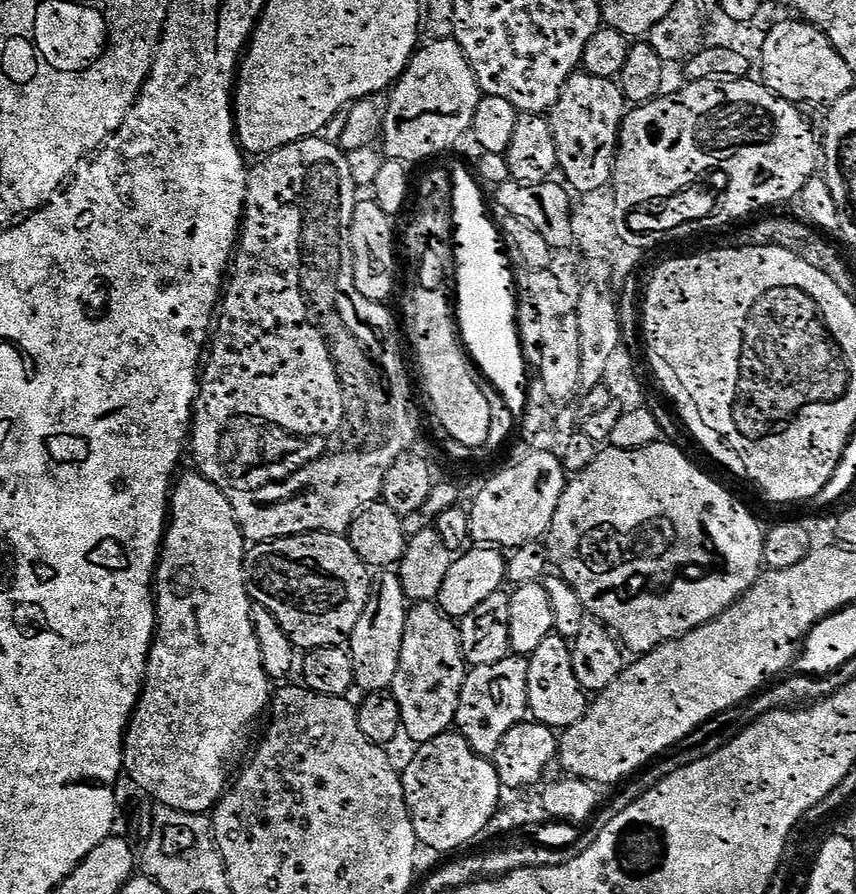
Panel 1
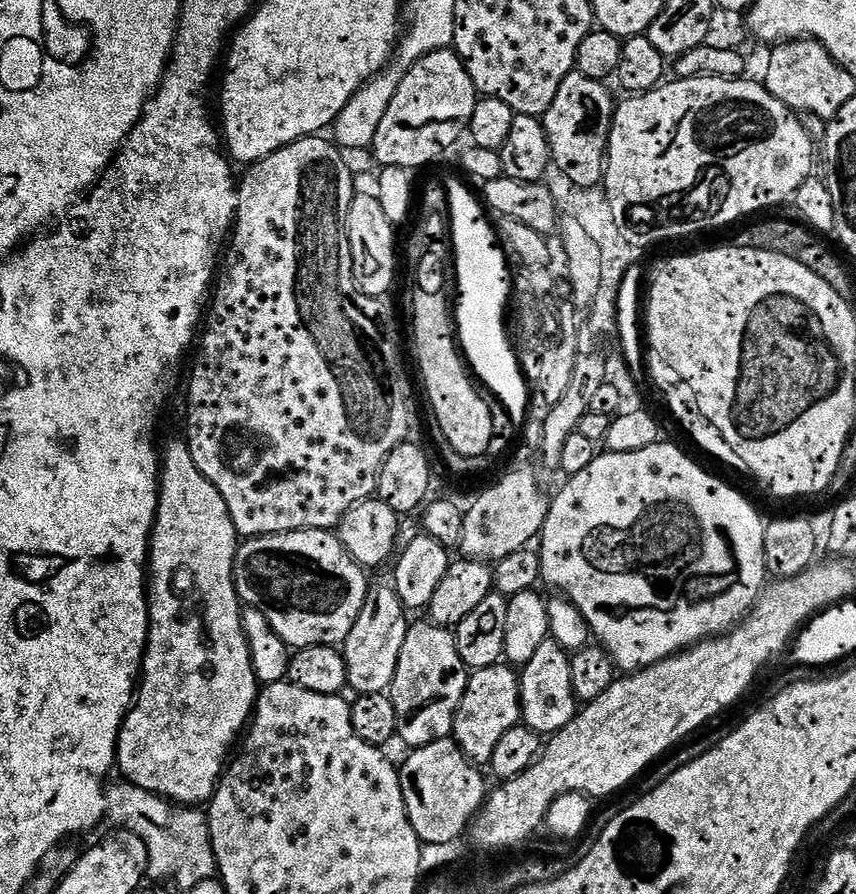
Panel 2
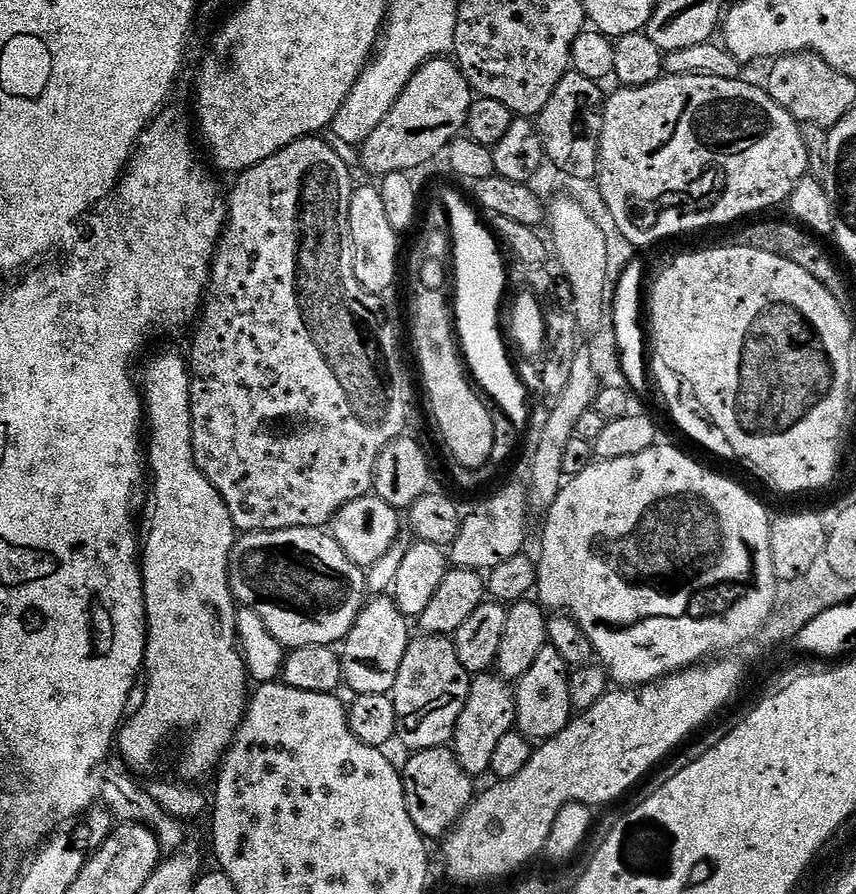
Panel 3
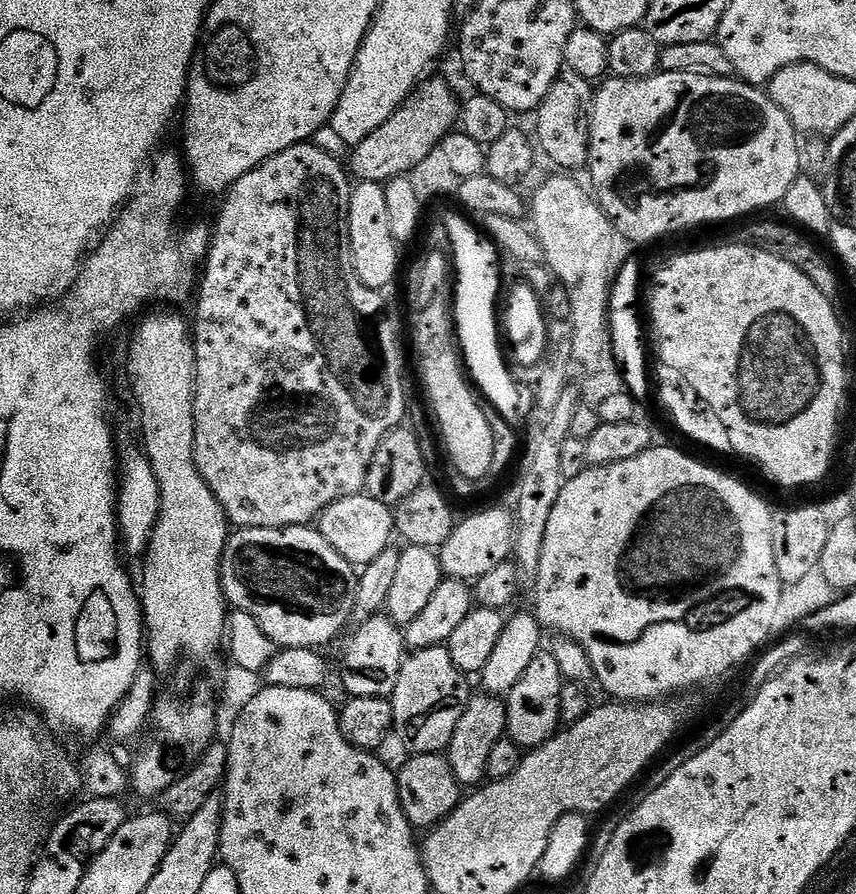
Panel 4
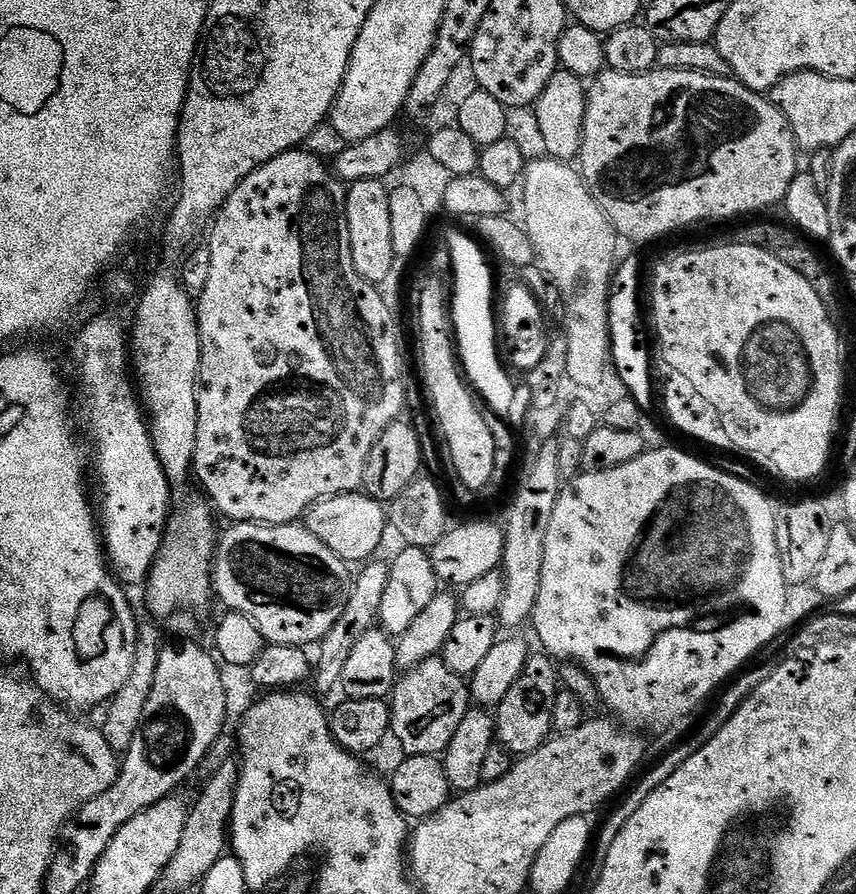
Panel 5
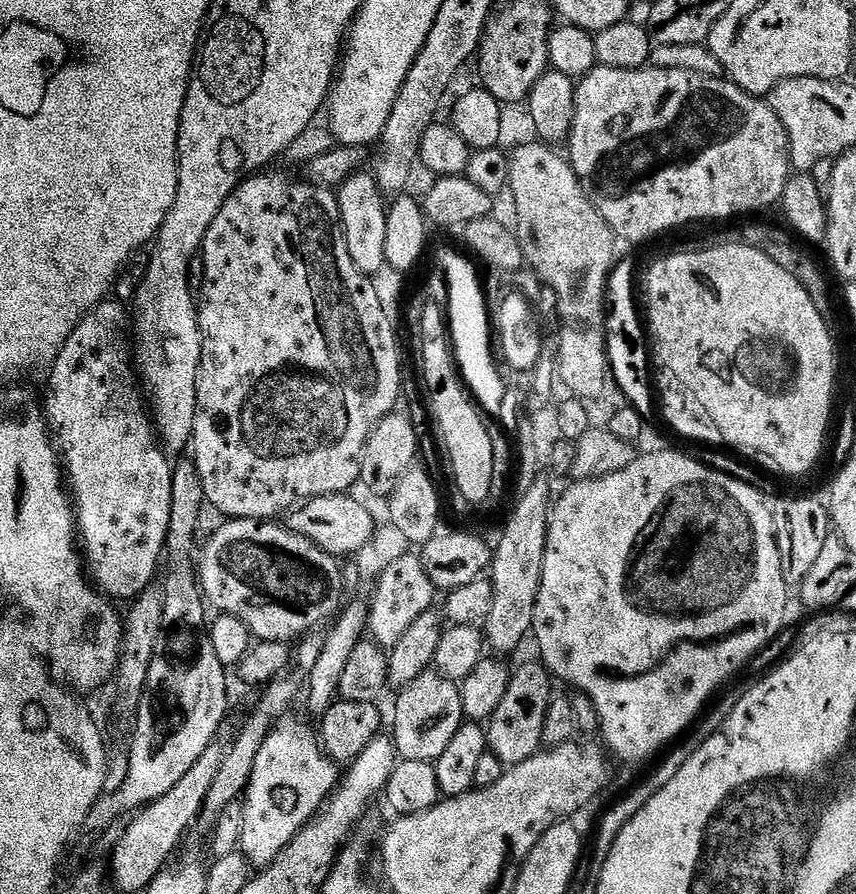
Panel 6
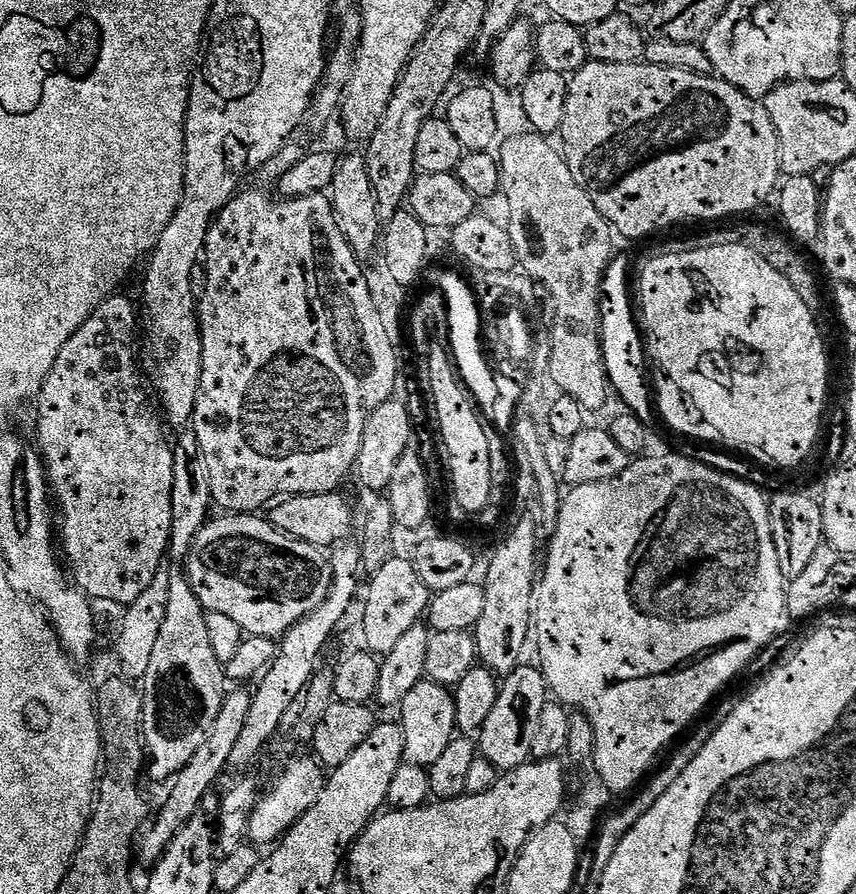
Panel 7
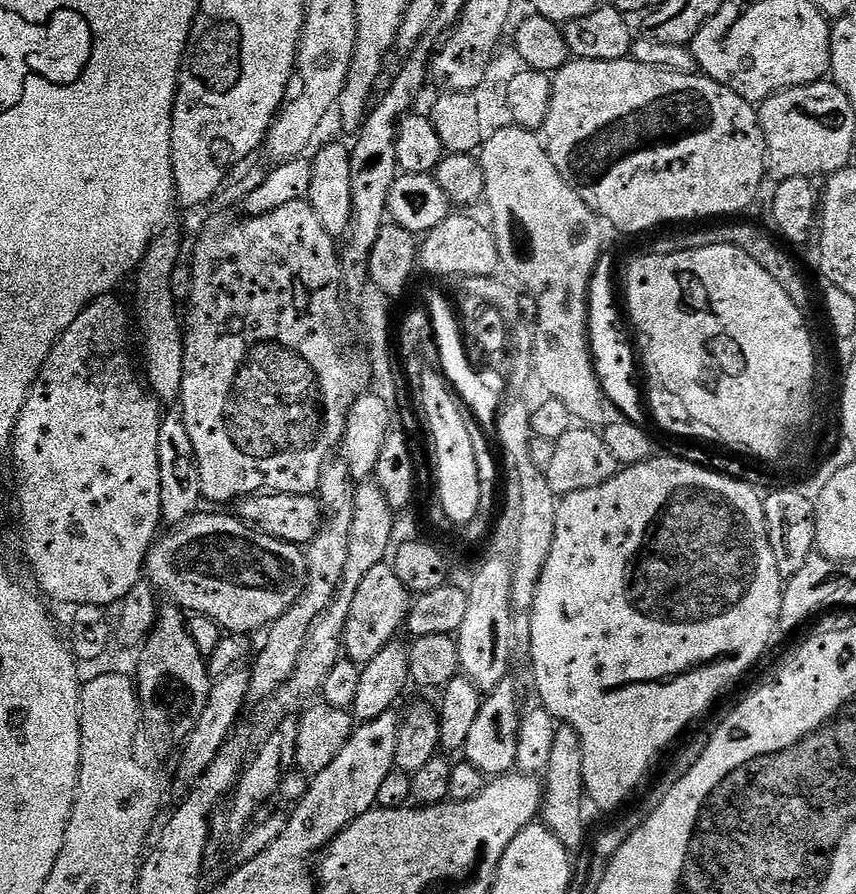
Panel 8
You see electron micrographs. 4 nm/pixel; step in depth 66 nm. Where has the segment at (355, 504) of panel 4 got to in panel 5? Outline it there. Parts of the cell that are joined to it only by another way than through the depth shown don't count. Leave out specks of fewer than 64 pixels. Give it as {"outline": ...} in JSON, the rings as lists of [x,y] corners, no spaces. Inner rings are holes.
{"outline":[[[363,491],[347,492],[341,496],[331,496],[325,500],[319,500],[315,506],[309,508],[302,517],[303,527],[310,530],[310,534],[314,534],[314,538],[318,538],[318,542],[322,542],[322,546],[326,546],[337,556],[339,560],[345,562],[353,562],[352,560],[360,560],[359,562],[368,562],[377,554],[380,543],[384,540],[384,530],[386,532],[386,508],[381,501],[371,500],[369,496],[365,496]]]}

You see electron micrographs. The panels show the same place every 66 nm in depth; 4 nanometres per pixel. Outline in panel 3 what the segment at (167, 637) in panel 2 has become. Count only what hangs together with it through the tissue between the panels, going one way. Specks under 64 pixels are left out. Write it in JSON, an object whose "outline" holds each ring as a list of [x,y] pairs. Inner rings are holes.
{"outline":[[[160,352],[157,356],[152,356],[148,360],[148,365],[144,368],[144,384],[142,380],[142,403],[144,406],[144,410],[146,413],[146,464],[150,469],[150,480],[152,476],[152,525],[148,528],[148,537],[143,537],[142,540],[142,571],[144,573],[144,609],[146,610],[146,618],[148,619],[148,644],[144,648],[144,666],[142,669],[143,675],[148,676],[148,685],[144,688],[144,701],[140,704],[140,709],[137,710],[136,713],[129,715],[127,717],[126,723],[121,727],[118,733],[118,752],[120,748],[120,752],[124,755],[124,760],[129,769],[137,770],[136,768],[148,768],[152,763],[156,760],[156,755],[160,752],[160,747],[164,744],[164,739],[167,736],[172,736],[175,732],[185,732],[188,735],[188,745],[184,748],[184,757],[180,760],[180,772],[185,781],[188,782],[196,782],[199,776],[204,776],[208,771],[215,769],[217,765],[223,761],[225,752],[228,751],[233,740],[236,739],[236,729],[240,726],[240,721],[244,719],[244,713],[246,711],[246,692],[244,696],[244,680],[246,681],[246,669],[245,669],[245,661],[243,656],[241,655],[241,649],[238,647],[238,637],[237,637],[237,628],[236,628],[236,617],[238,611],[238,605],[232,595],[232,587],[228,584],[228,563],[230,562],[230,554],[232,553],[232,548],[235,546],[238,539],[238,529],[236,523],[230,518],[230,510],[226,506],[226,502],[221,498],[218,494],[218,490],[214,487],[213,484],[206,478],[206,474],[202,474],[202,470],[198,470],[198,462],[194,458],[194,442],[192,441],[192,374],[190,371],[190,364],[187,359],[184,360],[179,356],[176,352]]]}

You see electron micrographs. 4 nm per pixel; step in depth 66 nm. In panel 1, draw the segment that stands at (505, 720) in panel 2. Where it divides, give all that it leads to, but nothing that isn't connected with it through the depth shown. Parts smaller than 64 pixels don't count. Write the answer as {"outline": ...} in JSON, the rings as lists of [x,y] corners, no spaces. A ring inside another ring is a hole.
{"outline":[[[510,654],[502,662],[472,668],[465,675],[455,727],[479,756],[490,758],[495,754],[498,742],[506,738],[506,730],[525,723],[528,715],[528,661],[525,657]]]}

